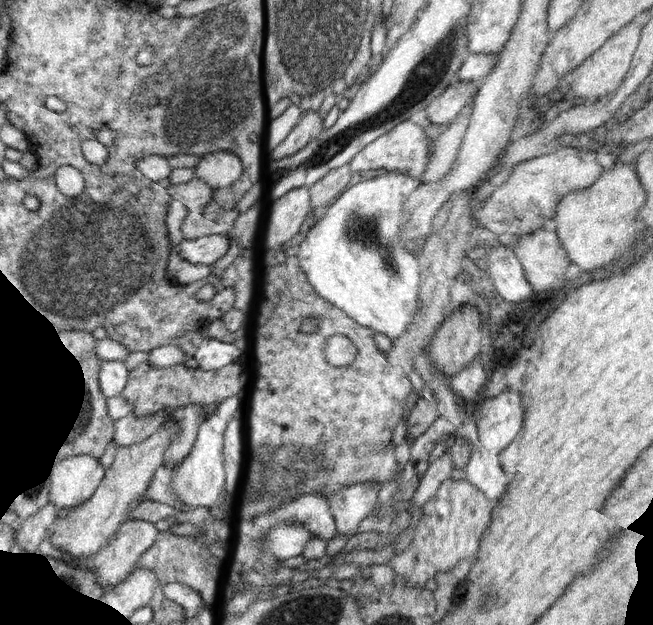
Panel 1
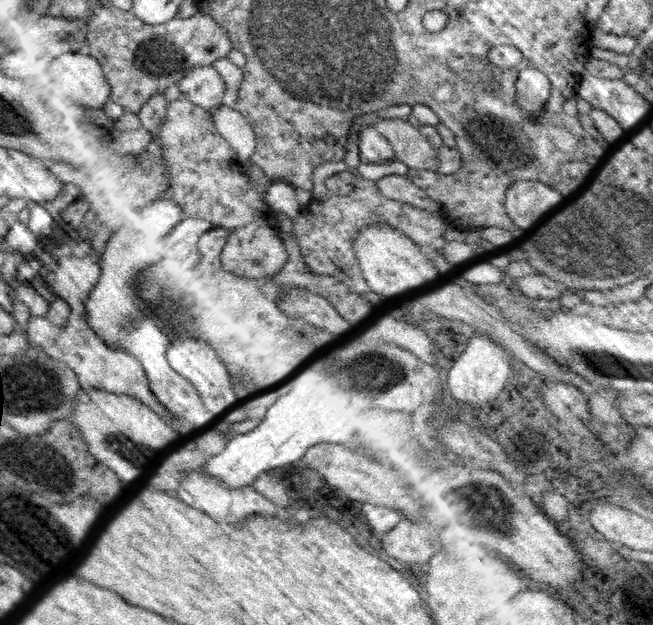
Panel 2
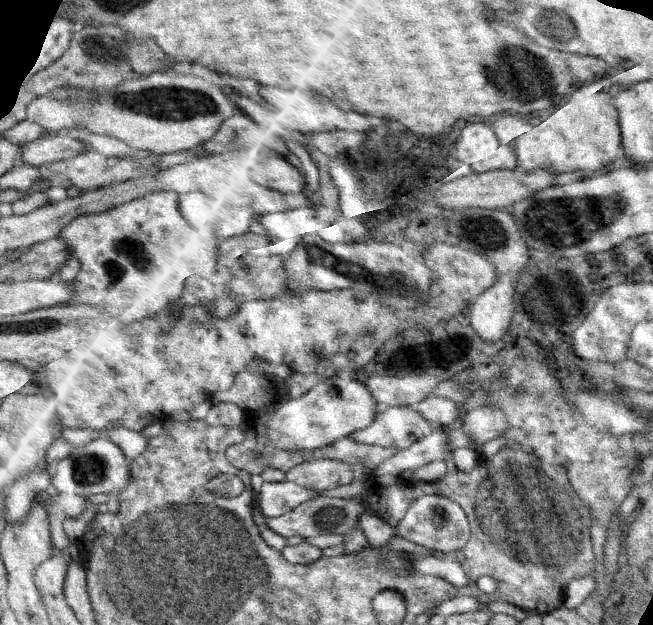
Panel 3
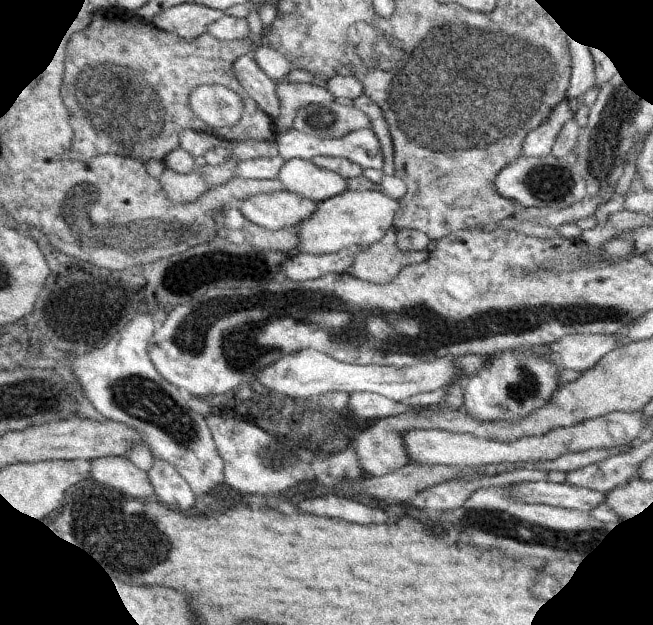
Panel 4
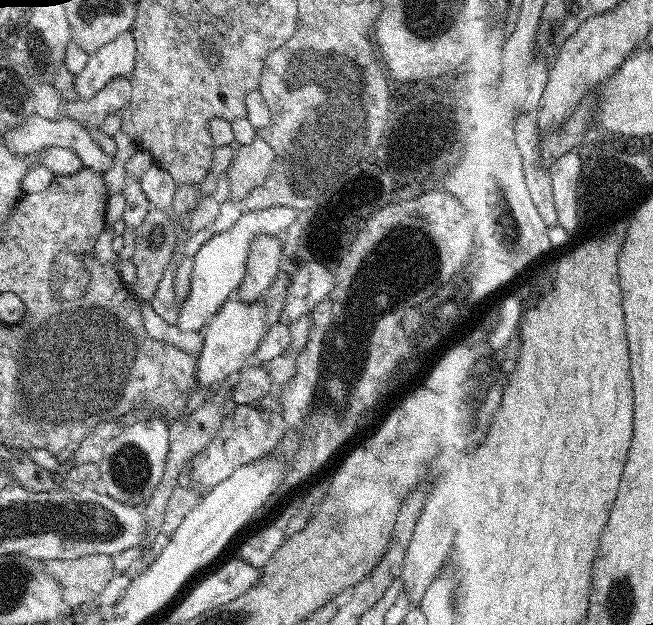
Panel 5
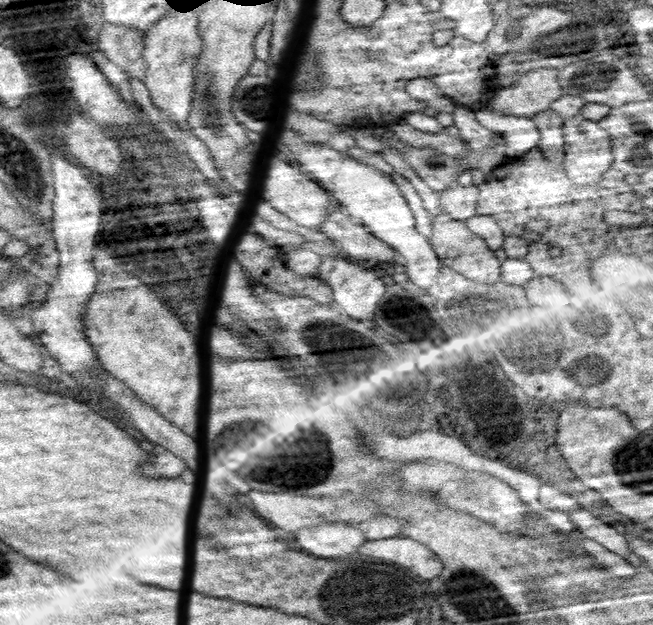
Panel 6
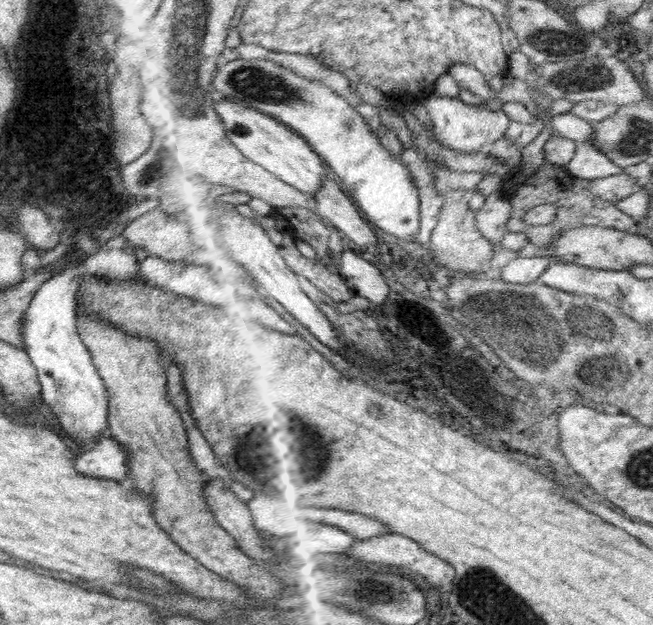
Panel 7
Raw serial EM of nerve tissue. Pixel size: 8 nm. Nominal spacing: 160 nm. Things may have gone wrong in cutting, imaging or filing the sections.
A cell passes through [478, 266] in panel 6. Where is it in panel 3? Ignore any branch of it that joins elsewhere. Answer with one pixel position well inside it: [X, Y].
[484, 424]

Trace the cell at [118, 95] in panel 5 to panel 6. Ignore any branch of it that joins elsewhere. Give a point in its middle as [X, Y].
[552, 143]

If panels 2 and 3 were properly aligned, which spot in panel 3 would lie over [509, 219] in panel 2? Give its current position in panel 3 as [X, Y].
[422, 497]

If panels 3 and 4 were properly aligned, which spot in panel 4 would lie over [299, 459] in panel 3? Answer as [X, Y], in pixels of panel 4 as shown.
[346, 186]

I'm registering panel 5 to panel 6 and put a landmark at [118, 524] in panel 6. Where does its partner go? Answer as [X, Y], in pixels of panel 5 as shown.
[565, 479]

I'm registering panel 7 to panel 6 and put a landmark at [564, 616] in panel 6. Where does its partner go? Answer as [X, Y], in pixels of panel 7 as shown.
[567, 605]

